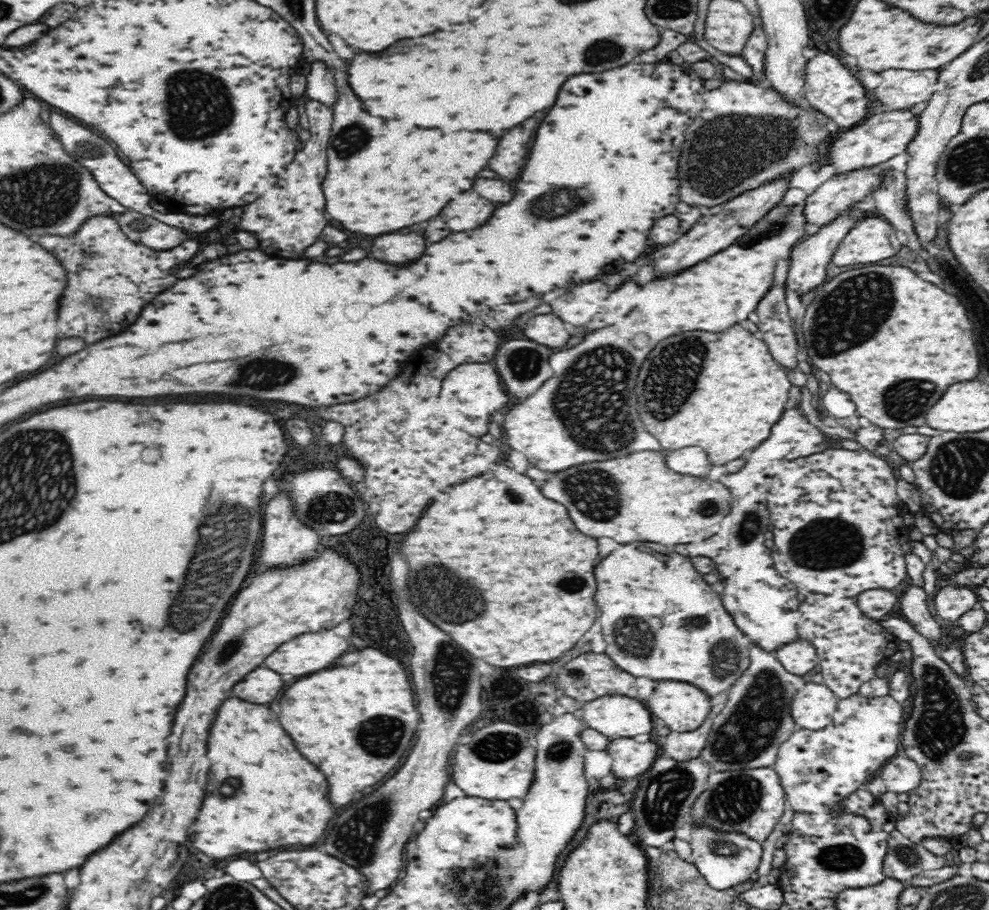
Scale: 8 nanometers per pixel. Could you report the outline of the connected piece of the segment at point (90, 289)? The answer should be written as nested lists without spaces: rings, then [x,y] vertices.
[[[106,213],[90,216],[77,228],[77,231],[71,232],[70,236],[44,234],[38,238],[38,242],[44,248],[48,248],[56,256],[60,256],[66,270],[78,272],[78,274],[70,274],[70,290],[74,288],[74,290],[86,292],[90,296],[94,296],[94,294],[110,296],[114,300],[138,298],[138,304],[128,304],[126,310],[124,310],[124,306],[116,306],[116,320],[112,320],[110,324],[102,324],[98,328],[96,326],[62,324],[62,330],[60,330],[62,338],[80,336],[86,342],[96,342],[104,336],[114,336],[114,334],[122,332],[124,328],[128,328],[128,324],[134,322],[134,318],[140,314],[140,310],[146,306],[146,303],[177,281],[172,274],[174,272],[172,268],[178,266],[180,262],[188,262],[190,258],[194,258],[198,254],[196,240],[186,240],[184,244],[180,244],[172,250],[156,252],[156,250],[128,238],[118,223],[117,216],[118,214],[108,215]]]

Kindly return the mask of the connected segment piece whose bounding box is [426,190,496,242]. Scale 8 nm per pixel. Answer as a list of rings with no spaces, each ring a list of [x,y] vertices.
[[[462,192],[456,200],[450,200],[446,208],[442,208],[438,216],[434,216],[434,220],[426,224],[426,236],[434,242],[446,238],[452,232],[476,228],[484,224],[486,218],[490,218],[494,208],[496,206],[490,200],[478,196],[476,192]]]

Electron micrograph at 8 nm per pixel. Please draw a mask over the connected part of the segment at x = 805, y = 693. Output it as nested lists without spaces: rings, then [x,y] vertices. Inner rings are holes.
[[[806,682],[794,693],[791,717],[797,728],[823,731],[836,712],[839,699],[824,684]]]

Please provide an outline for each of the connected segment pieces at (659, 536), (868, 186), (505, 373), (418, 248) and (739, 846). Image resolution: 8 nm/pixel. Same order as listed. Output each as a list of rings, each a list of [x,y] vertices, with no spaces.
[[[639,450],[614,460],[576,464],[551,474],[540,492],[564,504],[576,528],[592,538],[652,540],[674,546],[716,534],[731,509],[730,491],[719,480],[680,474],[666,464],[664,450]]]
[[[860,168],[860,170],[854,170],[854,172],[850,172],[850,174],[840,174],[840,176],[832,176],[830,179],[827,180],[827,182],[824,182],[824,184],[822,184],[822,186],[819,186],[819,188],[813,194],[810,194],[807,196],[806,204],[804,204],[804,208],[803,208],[803,216],[804,216],[804,221],[806,221],[806,225],[814,225],[814,226],[822,227],[823,225],[832,223],[834,220],[836,220],[836,218],[838,218],[838,216],[840,216],[840,214],[844,214],[843,212],[848,210],[848,208],[850,208],[850,206],[852,206],[852,204],[860,204],[861,202],[863,202],[865,196],[868,193],[876,192],[878,185],[881,183],[881,174],[882,173],[883,173],[883,170],[879,175],[872,174],[872,173],[868,172],[868,170],[866,168]]]
[[[510,340],[498,347],[494,356],[498,376],[508,395],[528,398],[550,376],[548,358],[556,350],[537,342]]]
[[[410,232],[410,234],[384,234],[374,240],[372,256],[380,260],[388,260],[392,264],[404,264],[416,260],[426,250],[424,236]]]
[[[691,828],[690,861],[697,866],[704,879],[716,890],[726,890],[749,882],[756,877],[758,866],[762,864],[762,845],[743,834],[714,832],[709,828]]]

